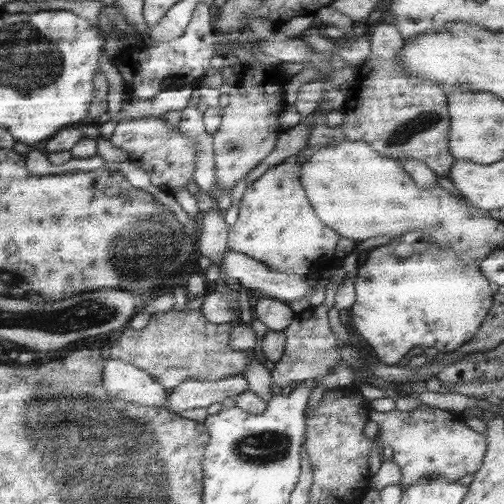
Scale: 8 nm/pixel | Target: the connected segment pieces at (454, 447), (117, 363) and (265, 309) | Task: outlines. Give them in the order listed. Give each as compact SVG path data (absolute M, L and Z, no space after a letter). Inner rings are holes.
M419 406L411 412L373 412L369 410L369 420L377 424L377 446L381 450L391 448L393 464L399 468L399 486L407 490L425 478L443 478L457 482L465 474L475 474L483 464L487 450L487 438L473 432L461 414L437 410L429 406Z
M115 358L107 360L105 386L113 400L127 400L137 406L165 408L171 396L169 388L165 388L153 374Z
M261 298L255 304L253 314L271 332L283 332L295 318L291 304L285 304L285 302L273 300L273 298Z

